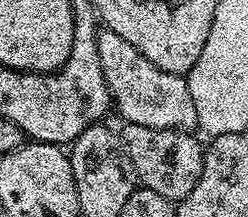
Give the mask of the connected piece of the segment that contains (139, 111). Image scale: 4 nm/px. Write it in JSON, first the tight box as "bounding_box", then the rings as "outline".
{"bounding_box":[98,29,198,132],"outline":[[[105,29],[98,33],[100,69],[110,90],[113,106],[123,115],[126,123],[144,125],[148,129],[174,129],[193,132],[198,127],[196,105],[192,105],[192,93],[185,78],[173,75],[148,61],[144,53],[132,49],[120,33]]]}

